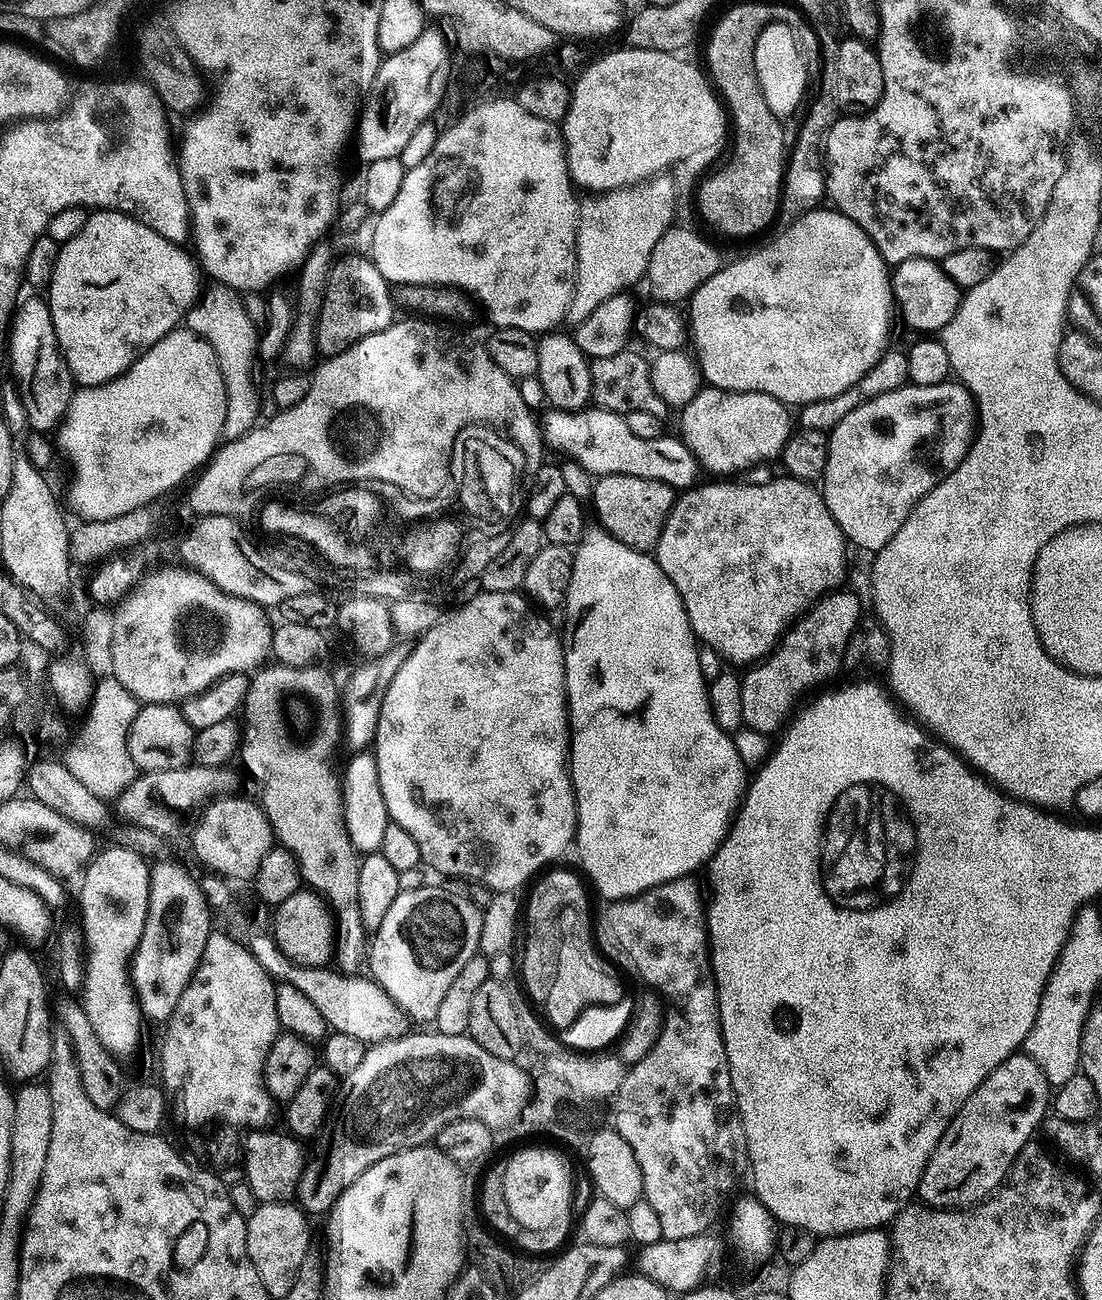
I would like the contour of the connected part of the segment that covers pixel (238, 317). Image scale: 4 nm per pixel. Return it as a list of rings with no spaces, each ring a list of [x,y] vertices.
[[[213,283],[211,287],[205,287],[199,293],[196,303],[188,311],[186,328],[205,340],[210,350],[214,350],[214,358],[218,358],[218,370],[222,370],[222,382],[226,386],[226,422],[223,439],[237,440],[257,427],[261,419],[262,402],[256,398],[256,388],[252,382],[252,366],[258,358],[258,328],[252,325],[247,310],[240,304],[241,297],[235,290],[217,283]]]

